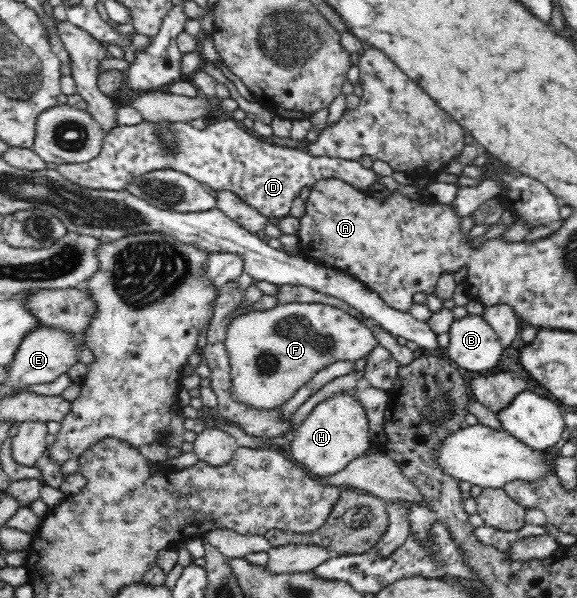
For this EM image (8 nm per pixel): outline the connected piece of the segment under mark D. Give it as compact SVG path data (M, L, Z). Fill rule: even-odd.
M233 119L215 122L203 130L193 128L188 122L175 122L167 127L175 139L173 148L166 148L170 143L160 139L156 123L141 121L133 126L117 125L105 133L99 156L81 164L58 165L56 172L83 188L118 191L126 189L137 176L172 169L191 176L213 192L233 192L272 221L289 216L291 202L299 197L301 190L313 189L319 180L338 179L365 190L381 179L355 160L311 156L303 150L264 142L262 138L249 135L243 125Z

